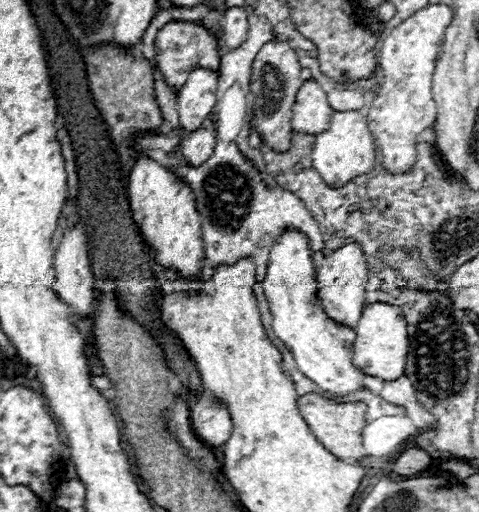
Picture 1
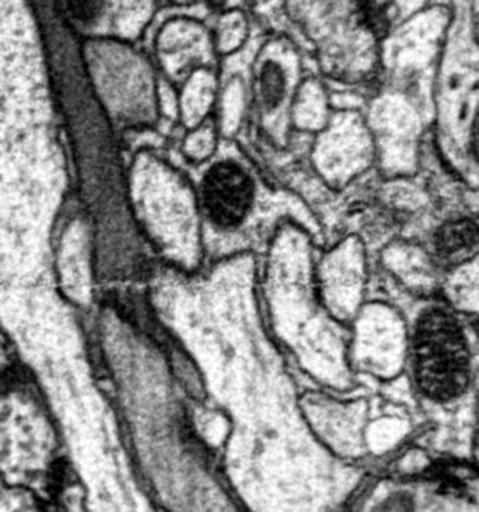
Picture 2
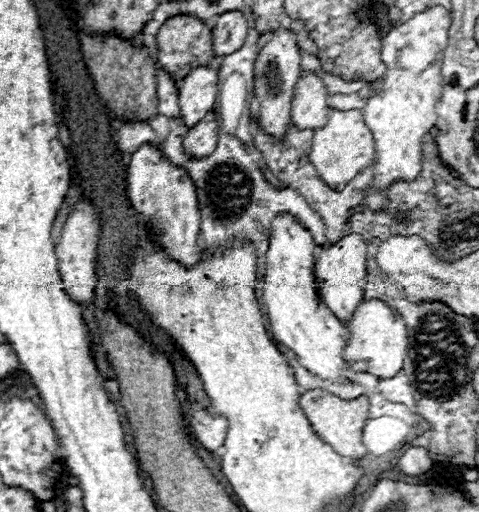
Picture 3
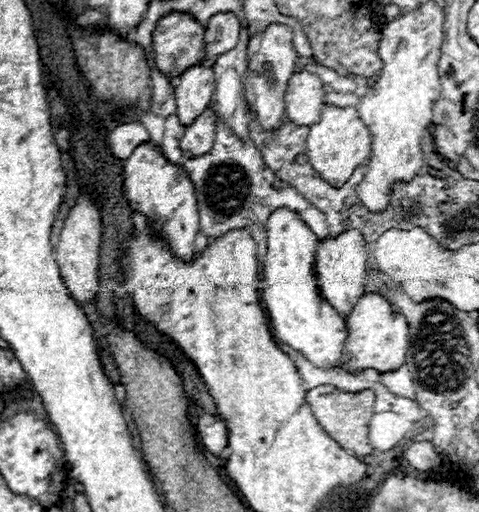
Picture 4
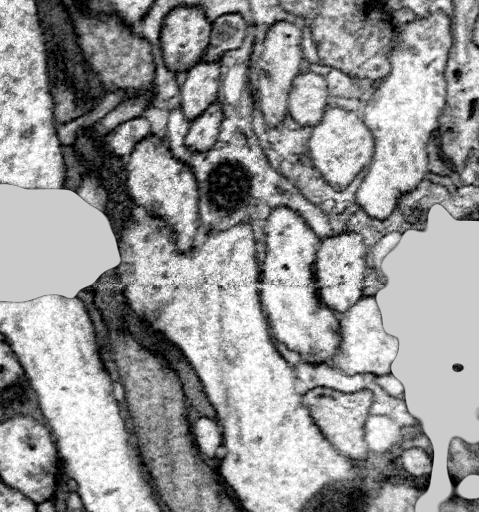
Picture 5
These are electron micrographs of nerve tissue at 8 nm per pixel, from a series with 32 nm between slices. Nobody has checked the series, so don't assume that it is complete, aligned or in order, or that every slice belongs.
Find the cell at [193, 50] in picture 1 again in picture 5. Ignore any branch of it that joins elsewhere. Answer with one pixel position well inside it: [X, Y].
[185, 34]

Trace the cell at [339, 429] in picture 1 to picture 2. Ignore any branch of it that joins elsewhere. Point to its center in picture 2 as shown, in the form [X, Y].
[340, 425]

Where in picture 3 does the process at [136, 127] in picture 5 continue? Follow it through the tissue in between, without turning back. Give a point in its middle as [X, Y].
[132, 136]

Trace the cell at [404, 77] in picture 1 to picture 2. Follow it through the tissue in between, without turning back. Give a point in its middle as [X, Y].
[405, 108]

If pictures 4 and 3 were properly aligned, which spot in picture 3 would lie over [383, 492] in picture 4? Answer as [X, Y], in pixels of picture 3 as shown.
[376, 496]

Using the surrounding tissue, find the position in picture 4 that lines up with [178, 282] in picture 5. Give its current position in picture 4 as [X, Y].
[179, 284]

